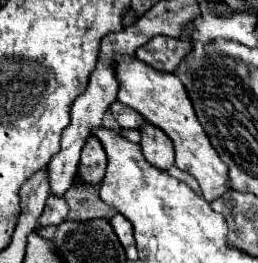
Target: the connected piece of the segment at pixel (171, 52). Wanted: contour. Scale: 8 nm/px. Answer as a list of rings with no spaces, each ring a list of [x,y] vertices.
[[[157,36],[151,38],[145,46],[137,50],[137,58],[155,70],[161,72],[173,72],[177,70],[179,62],[189,54],[191,44],[185,40],[175,40],[169,36]]]

